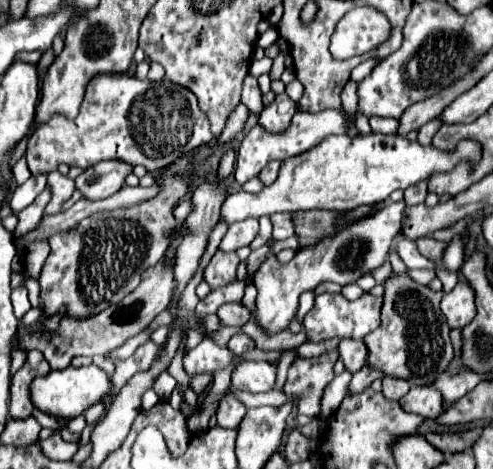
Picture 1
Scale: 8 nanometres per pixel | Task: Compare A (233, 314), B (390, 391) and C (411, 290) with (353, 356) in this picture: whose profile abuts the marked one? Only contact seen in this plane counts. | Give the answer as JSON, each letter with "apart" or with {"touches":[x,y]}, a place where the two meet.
{"A":"apart","B":"apart","C":{"touches":[367,350]}}

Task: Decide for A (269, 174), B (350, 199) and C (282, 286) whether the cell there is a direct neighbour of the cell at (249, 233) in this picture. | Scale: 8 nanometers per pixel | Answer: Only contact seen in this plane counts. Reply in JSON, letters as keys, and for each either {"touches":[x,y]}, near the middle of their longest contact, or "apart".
{"A":"apart","B":{"touches":[243,219]},"C":"apart"}

